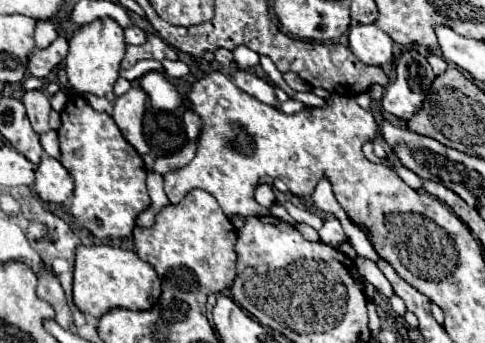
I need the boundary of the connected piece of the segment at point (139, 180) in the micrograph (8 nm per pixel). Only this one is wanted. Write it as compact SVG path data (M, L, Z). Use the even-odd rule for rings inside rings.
M69 97L67 107L61 111L59 146L61 151L59 161L65 165L65 169L71 173L71 177L75 181L73 205L71 205L73 217L99 239L131 237L137 215L151 205L151 197L147 193L147 183L145 183L147 169L145 169L141 155L125 141L119 127L111 119L111 115L97 113L95 109L89 107L89 103L83 97Z

